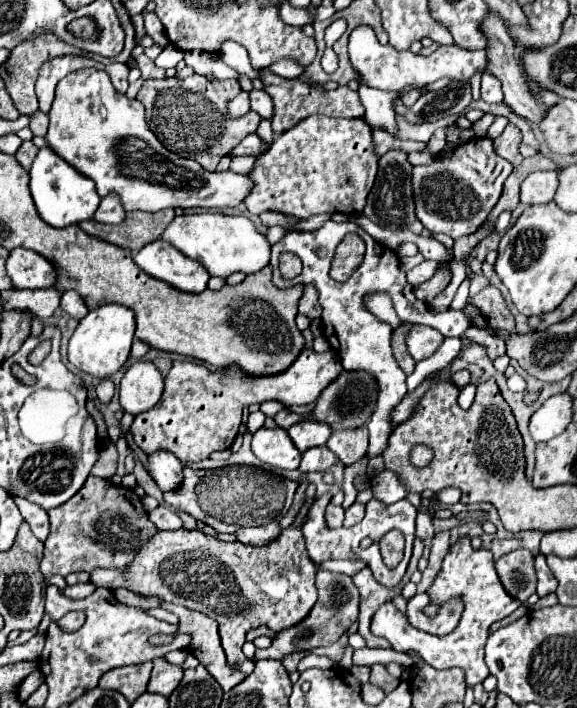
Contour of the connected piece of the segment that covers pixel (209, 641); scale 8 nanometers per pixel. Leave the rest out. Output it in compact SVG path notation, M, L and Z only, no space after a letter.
M162 603L166 611L172 611L180 619L180 631L190 633L190 649L192 655L208 669L208 673L220 683L224 691L230 691L236 687L240 681L244 681L242 671L234 671L226 663L226 655L220 645L220 635L218 635L218 623L210 619L204 613L186 609L182 605L174 603Z

